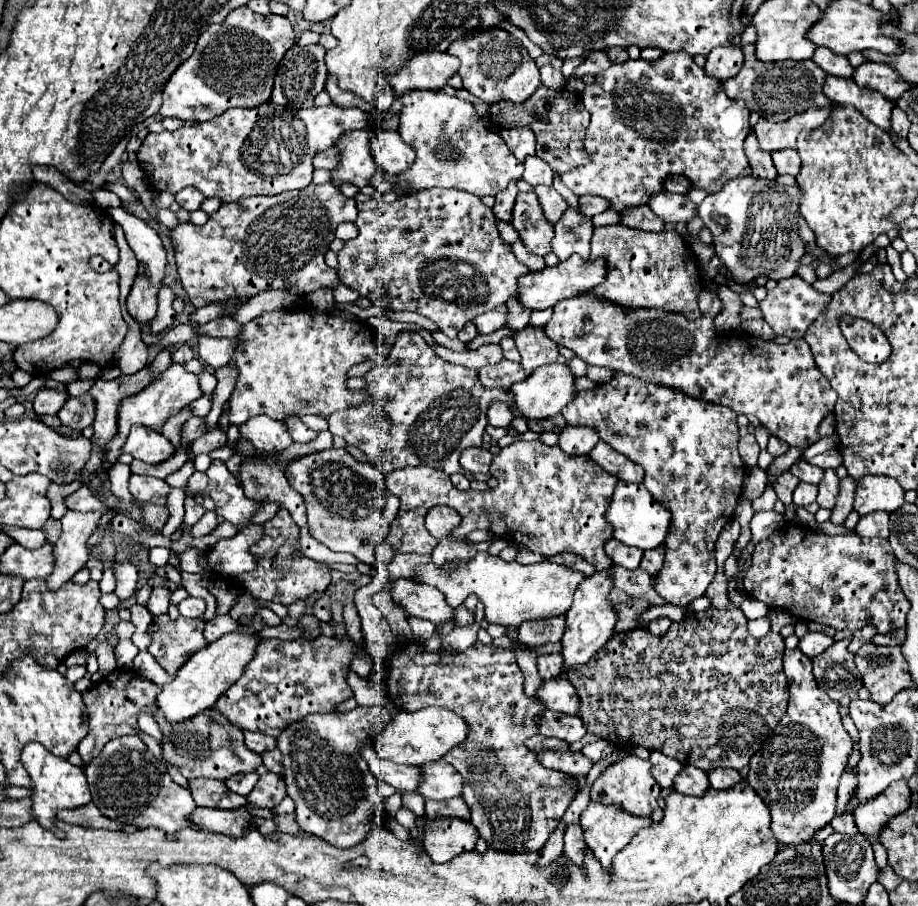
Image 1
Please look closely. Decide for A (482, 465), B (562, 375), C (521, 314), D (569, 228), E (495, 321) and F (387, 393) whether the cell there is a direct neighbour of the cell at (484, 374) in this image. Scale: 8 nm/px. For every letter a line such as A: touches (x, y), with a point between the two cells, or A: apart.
A: apart
B: touches (518, 381)
C: apart
D: apart
E: apart
F: touches (489, 387)

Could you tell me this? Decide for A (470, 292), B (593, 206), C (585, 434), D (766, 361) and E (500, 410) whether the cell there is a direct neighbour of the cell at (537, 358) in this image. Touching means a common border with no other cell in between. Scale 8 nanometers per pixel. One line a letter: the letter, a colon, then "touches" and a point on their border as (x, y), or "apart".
A: apart
B: apart
C: apart
D: touches (549, 337)
E: apart

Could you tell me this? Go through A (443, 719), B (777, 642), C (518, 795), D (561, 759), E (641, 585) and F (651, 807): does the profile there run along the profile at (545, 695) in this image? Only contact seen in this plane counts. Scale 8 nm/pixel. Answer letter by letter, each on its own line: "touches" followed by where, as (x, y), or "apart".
A: apart
B: touches (576, 692)
C: touches (541, 701)
D: apart
E: apart
F: apart

